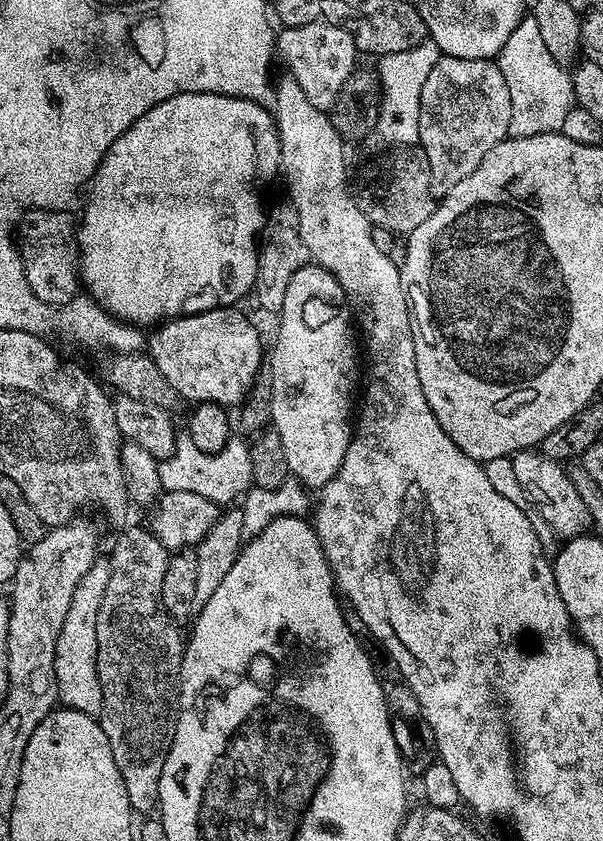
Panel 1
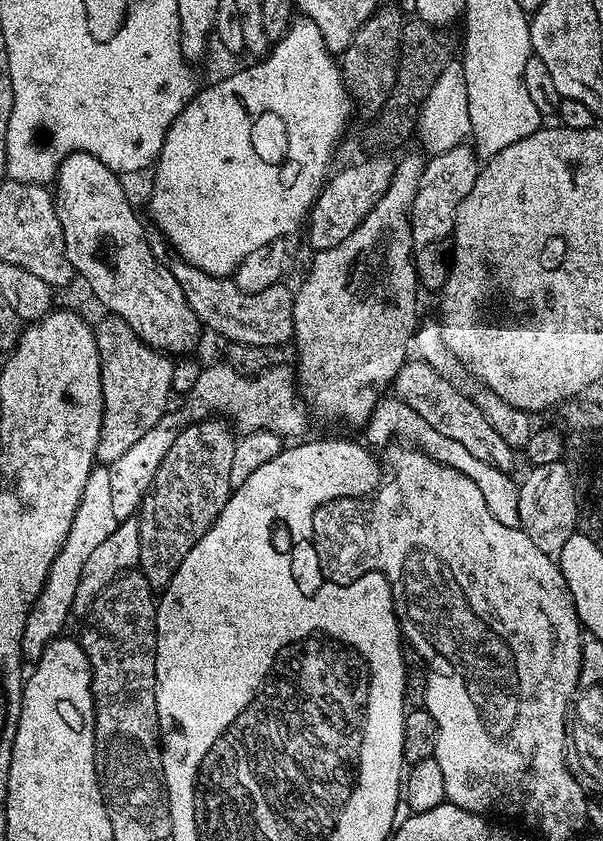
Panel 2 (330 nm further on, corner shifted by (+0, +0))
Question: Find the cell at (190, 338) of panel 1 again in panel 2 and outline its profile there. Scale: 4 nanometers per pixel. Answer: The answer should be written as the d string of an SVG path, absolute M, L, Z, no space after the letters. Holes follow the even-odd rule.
M85 152L70 154L60 164L54 181L54 203L60 213L66 254L75 266L77 273L92 287L92 292L108 307L107 311L113 316L122 318L142 342L146 342L157 352L171 354L180 358L185 354L197 351L198 314L186 302L186 294L182 294L182 286L174 279L167 263L152 253L148 240L144 237L144 224L136 217L132 204L128 201L128 192L117 173L108 169L105 164L98 162Z

